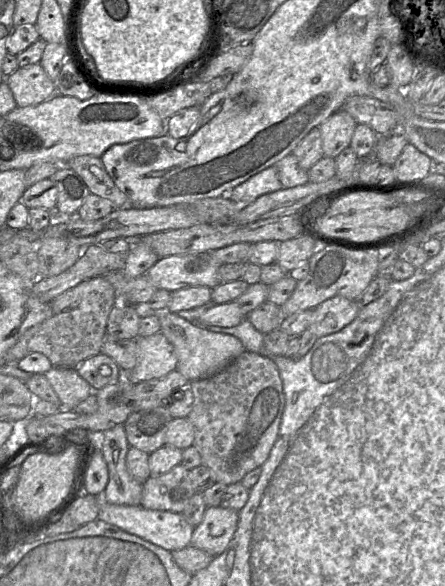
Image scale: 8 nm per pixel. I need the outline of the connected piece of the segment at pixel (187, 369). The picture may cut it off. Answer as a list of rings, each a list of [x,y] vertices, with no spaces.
[[[146,310],[145,314],[154,314],[160,320],[161,333],[174,347],[177,356],[176,370],[190,382],[215,375],[246,351],[243,343],[235,336],[212,332],[201,328],[169,310]]]

